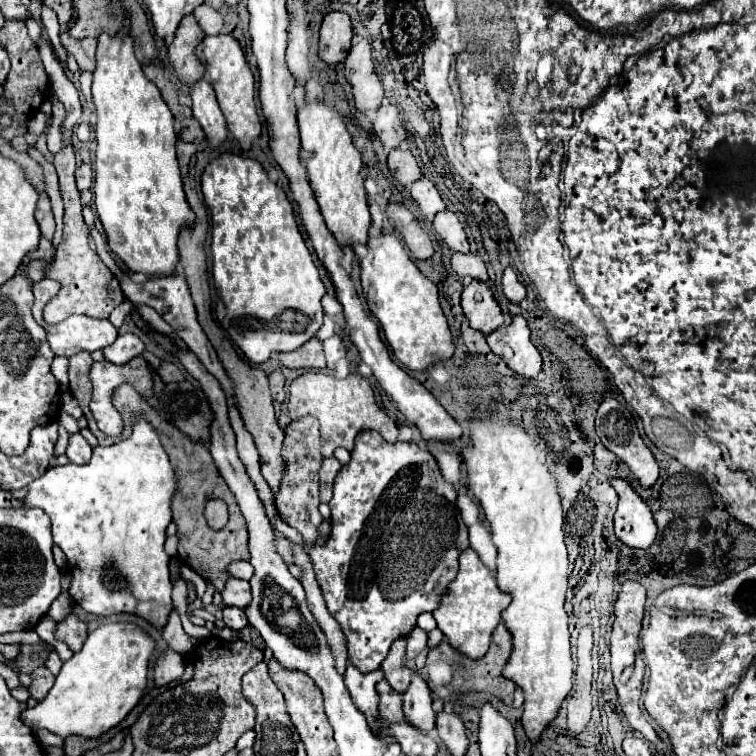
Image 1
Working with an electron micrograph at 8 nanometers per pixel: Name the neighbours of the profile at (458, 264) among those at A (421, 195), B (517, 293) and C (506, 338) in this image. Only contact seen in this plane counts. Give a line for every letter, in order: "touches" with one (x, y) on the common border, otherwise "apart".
A: apart
B: apart
C: apart

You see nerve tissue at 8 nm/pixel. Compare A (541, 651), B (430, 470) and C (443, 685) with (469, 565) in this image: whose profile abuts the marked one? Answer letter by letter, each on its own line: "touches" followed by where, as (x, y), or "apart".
A: touches (503, 590)
B: touches (451, 581)
C: touches (465, 653)

